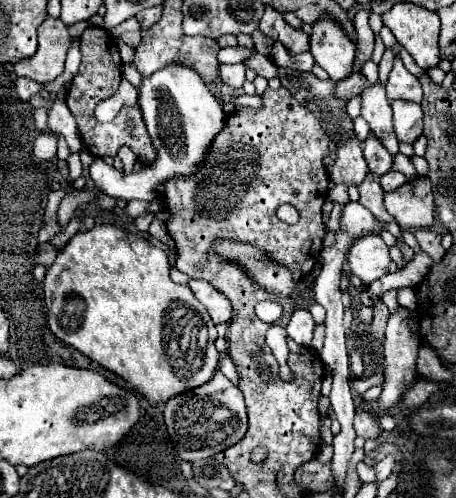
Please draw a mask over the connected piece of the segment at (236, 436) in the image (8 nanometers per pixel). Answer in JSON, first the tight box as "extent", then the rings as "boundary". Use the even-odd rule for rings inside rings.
{"extent":[164,370,248,462],"boundary":[[[220,370],[206,384],[172,396],[164,404],[164,422],[178,456],[188,462],[216,456],[218,452],[238,444],[248,432],[244,396]]]}

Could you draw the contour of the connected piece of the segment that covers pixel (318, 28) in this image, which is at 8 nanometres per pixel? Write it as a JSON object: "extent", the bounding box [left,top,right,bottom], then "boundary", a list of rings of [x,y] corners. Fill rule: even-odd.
{"extent":[310,14,356,82],"boundary":[[[328,14],[312,24],[310,54],[334,82],[344,80],[354,72],[356,46],[348,34],[344,34],[344,28]]]}

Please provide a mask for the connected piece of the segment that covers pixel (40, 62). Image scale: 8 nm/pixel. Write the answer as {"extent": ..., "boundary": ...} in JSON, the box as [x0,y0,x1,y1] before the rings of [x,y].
{"extent":[14,18,72,82],"boundary":[[[46,18],[38,28],[38,50],[34,56],[18,60],[14,70],[18,76],[32,78],[36,82],[52,82],[64,70],[66,52],[72,38],[66,24],[60,18]]]}

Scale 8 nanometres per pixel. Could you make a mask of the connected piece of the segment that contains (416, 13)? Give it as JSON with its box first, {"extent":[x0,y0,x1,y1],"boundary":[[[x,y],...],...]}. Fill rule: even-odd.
{"extent":[382,4,440,70],"boundary":[[[394,4],[388,14],[382,14],[384,26],[392,30],[396,40],[410,52],[418,66],[424,70],[438,64],[438,30],[440,18],[436,12],[416,4]]]}

